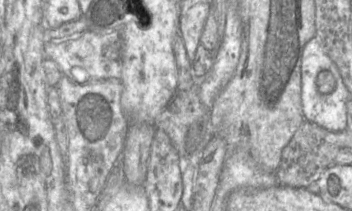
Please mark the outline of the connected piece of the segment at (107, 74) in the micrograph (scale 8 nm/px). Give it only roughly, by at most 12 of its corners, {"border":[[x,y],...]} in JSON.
{"border":[[120,28],[46,41],[71,82],[120,79]]}

